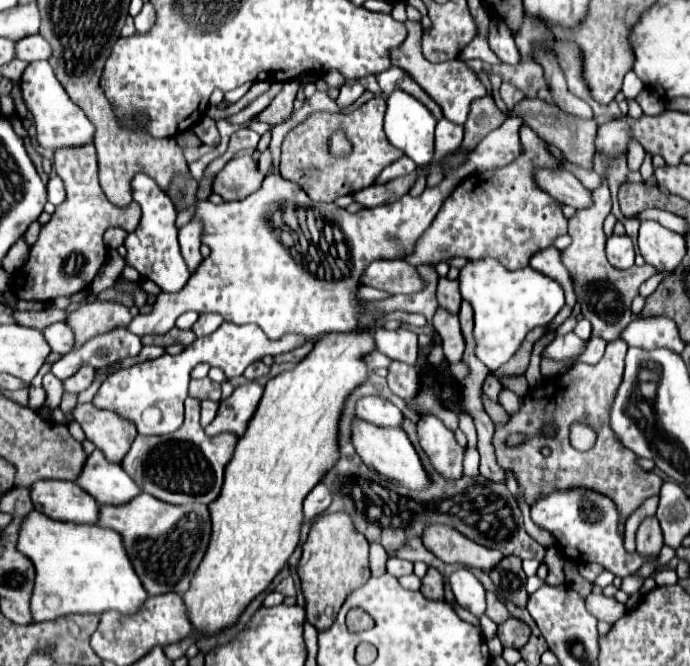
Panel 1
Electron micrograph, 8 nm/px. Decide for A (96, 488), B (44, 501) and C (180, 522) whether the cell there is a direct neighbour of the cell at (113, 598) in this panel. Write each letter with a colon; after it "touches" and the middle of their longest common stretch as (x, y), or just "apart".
A: apart
B: touches (64, 521)
C: touches (127, 555)

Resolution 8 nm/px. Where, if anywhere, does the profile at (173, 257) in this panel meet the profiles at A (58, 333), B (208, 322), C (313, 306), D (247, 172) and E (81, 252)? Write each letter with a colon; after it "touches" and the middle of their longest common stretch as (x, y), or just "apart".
A: apart
B: apart
C: touches (180, 289)
D: apart
E: touches (140, 214)

